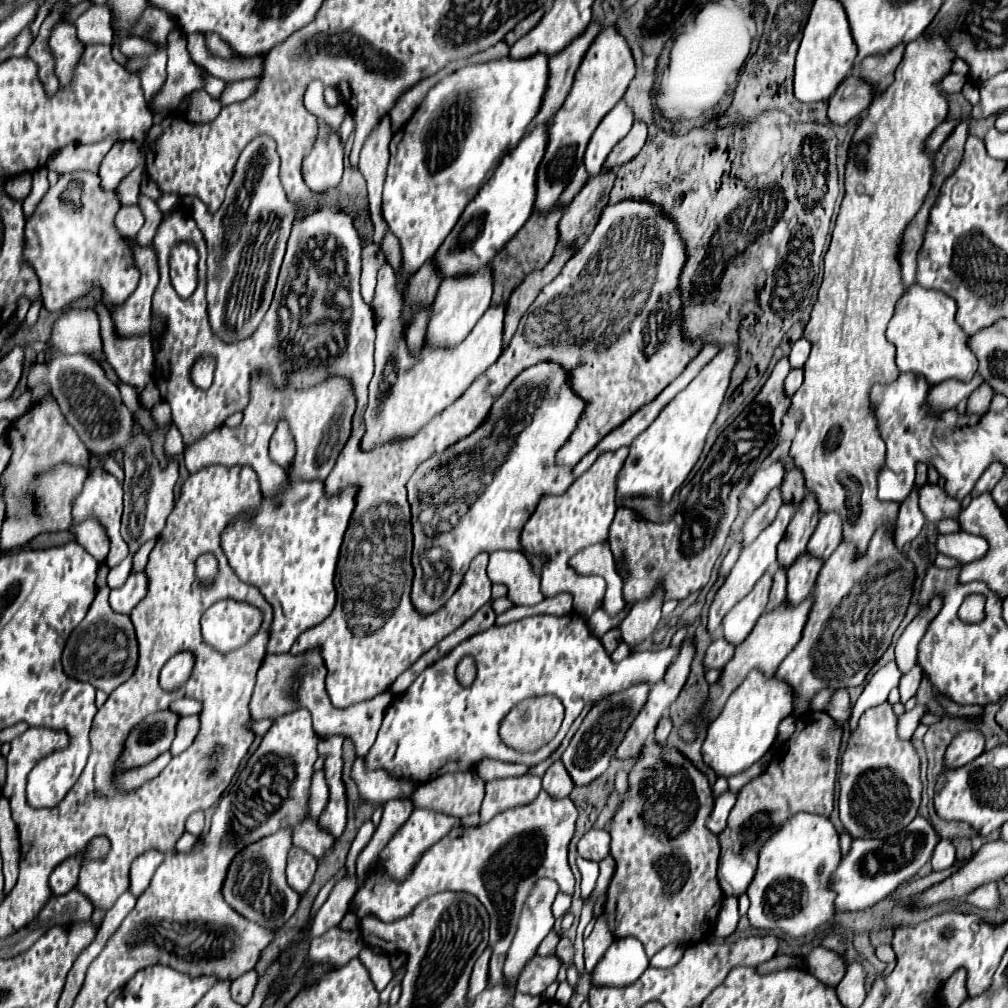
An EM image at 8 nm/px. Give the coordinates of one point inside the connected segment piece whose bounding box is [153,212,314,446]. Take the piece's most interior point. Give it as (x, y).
(187, 335)

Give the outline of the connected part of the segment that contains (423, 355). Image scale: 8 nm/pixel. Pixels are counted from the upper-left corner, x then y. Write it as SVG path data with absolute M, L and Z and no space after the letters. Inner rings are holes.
M383 278L375 290L373 312L377 320L377 342L375 376L369 384L365 436L361 438L361 450L365 452L417 434L421 426L427 426L437 414L451 406L493 362L497 362L501 356L505 306L491 306L457 348L433 350L423 346L419 356L411 356L405 338L401 338L401 294Z

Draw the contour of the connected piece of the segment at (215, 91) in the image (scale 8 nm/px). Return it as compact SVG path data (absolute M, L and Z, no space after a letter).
M201 68L201 72L205 74L205 90L211 94L211 98L219 98L221 92L223 92L223 88L225 88L225 82L219 80L219 78L215 78L215 76L211 76L205 68Z

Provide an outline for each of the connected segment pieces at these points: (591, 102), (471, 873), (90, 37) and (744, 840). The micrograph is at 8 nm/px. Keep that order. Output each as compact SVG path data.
M615 26L605 28L593 40L587 54L583 56L569 96L565 98L561 110L557 110L557 114L549 122L549 140L547 140L545 156L541 160L541 166L537 168L537 184L535 184L537 198L535 198L533 212L547 214L551 206L557 204L559 196L569 184L569 178L573 178L577 166L581 166L583 162L583 154L591 134L599 126L601 118L623 98L633 76L635 76L635 62L627 42L621 38Z
M541 790L541 794L533 802L529 802L525 806L505 810L505 812L497 814L487 824L453 828L427 854L423 854L423 858L415 866L413 874L405 882L391 880L383 870L379 870L379 866L375 866L373 872L369 874L367 882L363 884L363 888L359 888L355 898L353 898L355 906L357 906L355 914L359 918L363 918L367 914L375 914L383 922L393 922L393 920L403 918L405 914L409 914L421 900L425 900L425 898L429 898L429 896L433 896L437 892L455 890L455 892L469 892L469 894L477 896L483 902L483 906L487 908L489 918L491 918L489 948L493 950L493 954L491 954L491 962L489 962L487 988L497 986L497 984L503 982L505 954L507 954L507 950L511 946L513 934L517 932L517 922L519 922L525 898L529 898L529 890L533 890L537 880L553 878L559 884L561 892L573 894L575 878L573 878L571 868L567 864L567 846L569 846L569 840L571 840L573 830L575 830L575 820L577 820L577 808L571 802L571 798L553 798L553 796L549 796L547 792Z
M91 6L77 20L77 36L83 44L111 44L111 12L105 6Z
M805 712L797 718L797 728L785 746L777 752L777 768L767 768L763 774L745 784L729 814L727 828L719 834L719 884L725 896L741 896L757 870L759 848L797 812L813 812L831 816L835 800L837 758L843 738L843 724L829 718L825 712Z

